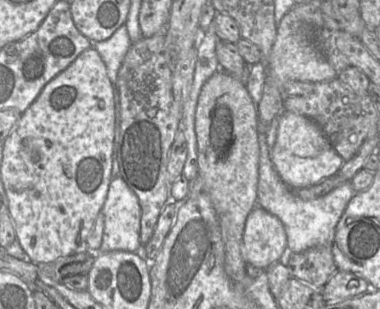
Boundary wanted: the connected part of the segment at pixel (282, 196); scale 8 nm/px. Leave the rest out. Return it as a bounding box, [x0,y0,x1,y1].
[257,121,356,253]

